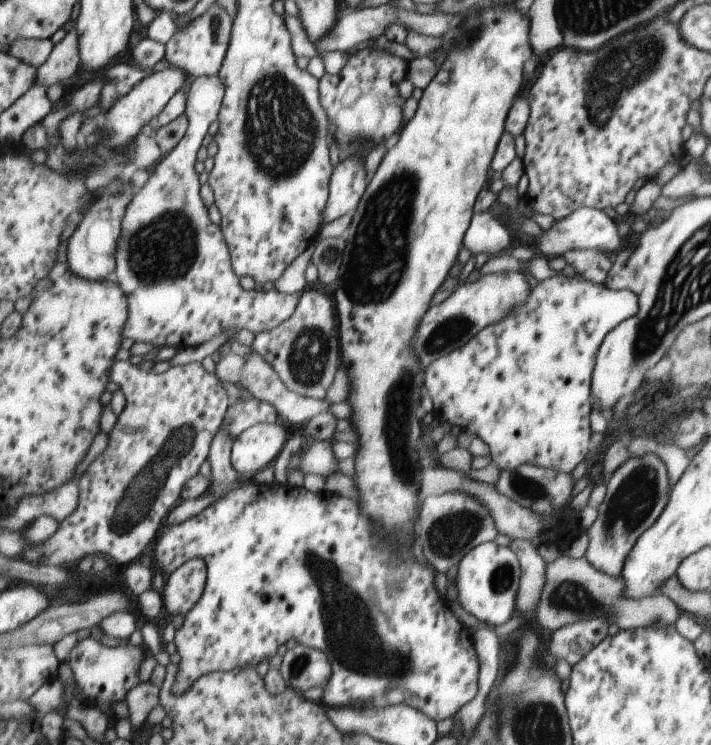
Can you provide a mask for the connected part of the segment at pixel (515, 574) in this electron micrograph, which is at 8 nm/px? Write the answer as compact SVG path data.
M493 541L478 544L457 562L456 570L457 602L480 624L489 627L499 626L513 616L522 571L521 563L515 558L512 549L498 546Z

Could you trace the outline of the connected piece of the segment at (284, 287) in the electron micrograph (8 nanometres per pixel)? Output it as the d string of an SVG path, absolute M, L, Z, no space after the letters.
M307 244L307 248L281 272L281 276L274 282L277 292L285 295L299 295L303 292L306 285L303 274L305 267L310 264L313 249L313 244Z

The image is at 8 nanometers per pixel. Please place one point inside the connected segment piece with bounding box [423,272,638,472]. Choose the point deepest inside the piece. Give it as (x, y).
(522, 385)

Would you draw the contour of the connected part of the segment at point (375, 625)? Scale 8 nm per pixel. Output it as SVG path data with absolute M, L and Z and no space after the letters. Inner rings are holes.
M247 482L237 490L231 490L225 498L217 499L215 504L205 508L201 514L185 520L183 524L173 524L163 529L162 535L155 542L154 571L158 569L167 578L174 570L187 564L194 558L207 558L208 578L206 582L205 597L195 604L195 608L187 614L181 627L175 632L175 644L180 655L179 676L175 682L175 691L179 695L194 692L201 682L201 678L214 672L231 672L235 668L256 668L263 660L269 660L281 644L293 638L296 644L309 648L319 649L329 662L331 674L322 686L320 702L324 706L336 708L373 706L385 708L395 704L405 704L420 710L430 719L439 722L441 718L451 718L461 706L465 706L477 692L477 678L479 672L475 651L471 646L471 635L467 627L451 614L449 606L441 600L439 592L433 586L436 570L429 563L419 564L413 557L410 547L399 546L395 548L391 540L383 544L381 530L359 512L359 504L355 499L337 496L327 491L311 492L302 486L289 487L287 484Z

